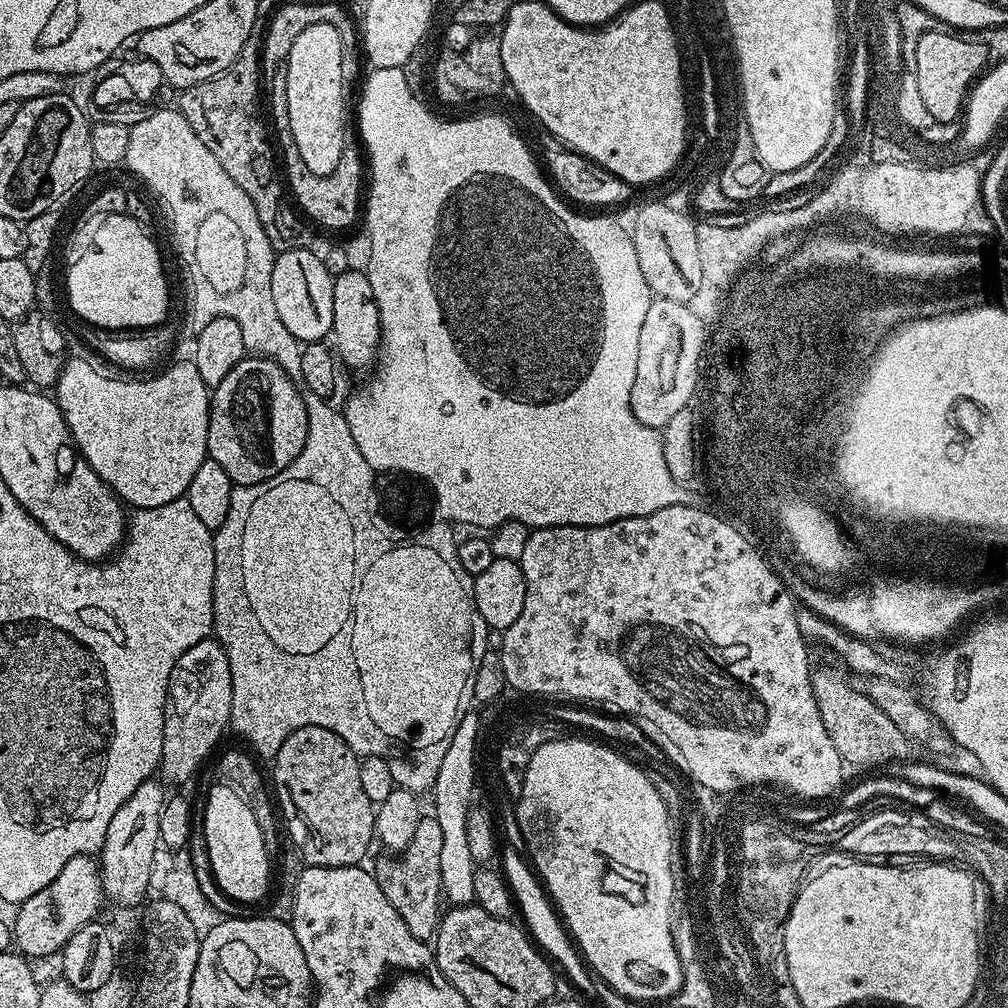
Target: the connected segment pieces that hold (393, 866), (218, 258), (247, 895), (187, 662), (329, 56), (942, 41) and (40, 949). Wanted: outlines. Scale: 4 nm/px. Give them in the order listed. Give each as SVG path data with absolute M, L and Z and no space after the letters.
M422 818L418 822L418 830L414 830L414 838L392 860L380 860L374 867L374 875L378 886L382 886L382 894L394 910L406 922L410 934L425 942L431 941L440 926L442 915L442 877L441 877L442 831L435 818Z
M160 108L153 111L146 122L138 122L130 130L130 146L126 150L126 168L129 168L140 180L145 180L158 195L164 199L168 212L172 215L172 228L180 240L192 240L192 320L197 329L206 326L219 316L234 318L242 329L242 342L253 356L263 356L282 366L289 376L299 377L302 370L302 342L286 330L282 318L278 318L278 309L274 306L274 294L270 294L270 274L274 249L258 222L254 202L222 170L222 162L214 158L212 145L203 135L192 129L192 124L179 110Z
M223 782L209 790L208 800L202 809L206 846L210 854L210 866L218 886L231 900L242 904L255 905L268 892L268 863L270 857L262 830L246 802L233 788Z
M209 638L190 646L190 650L178 658L168 683L159 766L165 781L184 780L199 770L200 763L223 738L224 731L229 731L231 705L230 662L220 641Z
M329 24L306 26L298 38L294 38L294 46L290 46L288 59L283 65L286 70L286 106L290 118L290 134L294 134L294 151L300 155L306 170L315 176L328 176L338 166L342 158L344 141L344 72L346 65L342 62L344 43Z
M946 31L926 33L917 46L919 93L922 94L923 105L940 124L948 124L956 115L956 119L961 115L974 81L985 71L990 60L986 45L962 42L951 31Z
M88 854L70 858L50 886L38 890L38 894L30 894L30 898L15 909L16 921L13 919L10 924L15 947L28 958L55 957L63 952L66 942L70 942L82 926L93 923L99 917L96 915L103 904L106 904L106 897L99 863Z

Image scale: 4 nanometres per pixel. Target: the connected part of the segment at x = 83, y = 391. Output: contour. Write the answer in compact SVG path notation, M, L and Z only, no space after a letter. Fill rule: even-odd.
M69 359L60 371L60 377L54 385L54 399L56 405L62 410L66 418L66 426L72 435L72 442L77 452L84 457L84 461L92 467L92 471L111 486L113 492L120 497L125 505L137 508L153 508L154 506L166 506L166 502L174 502L181 499L187 493L198 466L202 466L208 454L208 405L210 403L210 390L202 382L202 374L198 374L195 363L176 364L173 368L165 370L161 376L152 376L149 380L115 380L112 376L103 376L88 360Z

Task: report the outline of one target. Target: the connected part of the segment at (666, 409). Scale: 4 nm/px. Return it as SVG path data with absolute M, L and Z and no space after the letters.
M653 299L650 310L646 310L646 319L642 321L642 334L638 334L638 370L634 370L634 386L630 386L632 413L642 426L663 430L666 422L670 422L670 418L674 418L678 410L693 403L692 395L695 394L696 383L700 380L700 363L704 360L704 354L706 358L709 344L709 325L688 304Z

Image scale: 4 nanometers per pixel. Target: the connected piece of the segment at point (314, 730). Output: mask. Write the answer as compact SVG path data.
M302 726L294 730L294 734L290 734L286 742L282 742L282 750L278 750L271 761L270 780L274 785L274 796L278 801L283 823L284 820L288 823L288 832L292 835L297 850L308 859L309 865L318 868L351 868L363 861L360 859L367 854L368 847L374 844L377 805L372 804L362 791L360 762L361 757L350 750L350 746L346 746L346 742L338 738L334 730L326 730L322 726Z

